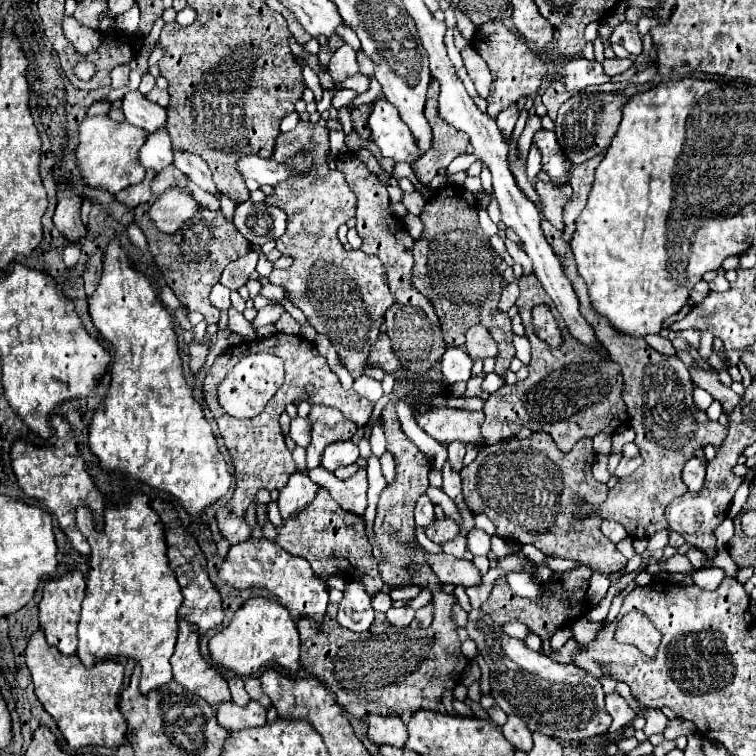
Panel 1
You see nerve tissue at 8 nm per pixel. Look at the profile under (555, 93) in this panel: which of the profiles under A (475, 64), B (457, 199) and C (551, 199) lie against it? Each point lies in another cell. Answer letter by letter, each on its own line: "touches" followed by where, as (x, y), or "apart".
A: apart
B: apart
C: apart

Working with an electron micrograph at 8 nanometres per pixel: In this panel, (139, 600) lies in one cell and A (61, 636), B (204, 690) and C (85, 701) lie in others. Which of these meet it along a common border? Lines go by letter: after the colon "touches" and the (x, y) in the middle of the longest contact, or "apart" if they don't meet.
A: touches (80, 615)
B: touches (174, 650)
C: touches (95, 664)

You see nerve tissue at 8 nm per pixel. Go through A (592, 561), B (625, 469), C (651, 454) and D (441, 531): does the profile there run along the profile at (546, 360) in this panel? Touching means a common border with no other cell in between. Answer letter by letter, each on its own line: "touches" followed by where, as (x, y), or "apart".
A: touches (555, 442)
B: apart
C: touches (622, 387)
D: apart

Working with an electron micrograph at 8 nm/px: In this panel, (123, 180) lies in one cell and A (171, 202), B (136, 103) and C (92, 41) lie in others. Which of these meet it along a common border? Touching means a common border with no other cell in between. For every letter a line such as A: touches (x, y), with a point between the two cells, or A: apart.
A: apart
B: touches (136, 126)
C: apart

